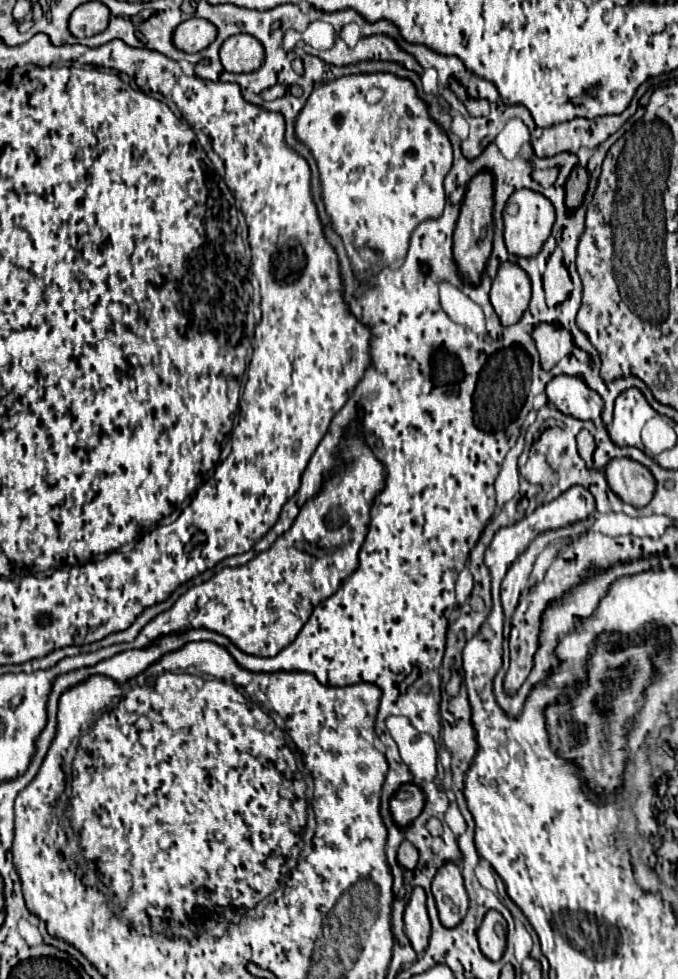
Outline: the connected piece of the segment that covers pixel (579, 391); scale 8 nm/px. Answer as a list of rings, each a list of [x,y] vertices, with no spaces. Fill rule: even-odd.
[[[554,376],[548,384],[546,384],[546,396],[548,400],[566,416],[578,418],[578,420],[596,420],[604,408],[604,402],[600,398],[598,392],[594,392],[592,388],[586,386],[586,382],[578,376]]]

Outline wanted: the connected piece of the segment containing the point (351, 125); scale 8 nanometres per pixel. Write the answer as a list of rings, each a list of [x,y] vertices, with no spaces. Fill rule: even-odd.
[[[358,74],[342,76],[330,84],[318,84],[296,120],[296,136],[312,150],[318,162],[326,212],[332,218],[334,230],[342,236],[352,268],[362,284],[366,284],[366,276],[404,260],[414,228],[442,214],[444,178],[452,168],[452,146],[446,134],[430,120],[428,108],[418,98],[410,80],[392,74]],[[374,86],[382,90],[382,100],[368,104],[364,96]]]

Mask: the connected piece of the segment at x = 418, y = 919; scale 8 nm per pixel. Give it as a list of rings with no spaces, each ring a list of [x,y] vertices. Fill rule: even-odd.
[[[414,888],[412,896],[406,904],[404,932],[406,932],[414,952],[420,958],[422,952],[426,950],[428,936],[430,936],[430,918],[428,918],[428,912],[426,912],[426,894],[424,894],[422,888]]]

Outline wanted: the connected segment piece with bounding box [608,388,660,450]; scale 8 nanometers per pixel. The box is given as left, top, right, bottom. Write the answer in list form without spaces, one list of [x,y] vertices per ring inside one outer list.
[[[628,388],[614,402],[614,420],[608,426],[612,442],[618,446],[636,446],[644,450],[640,430],[650,418],[656,416],[660,414],[646,402],[644,394],[638,388]]]

